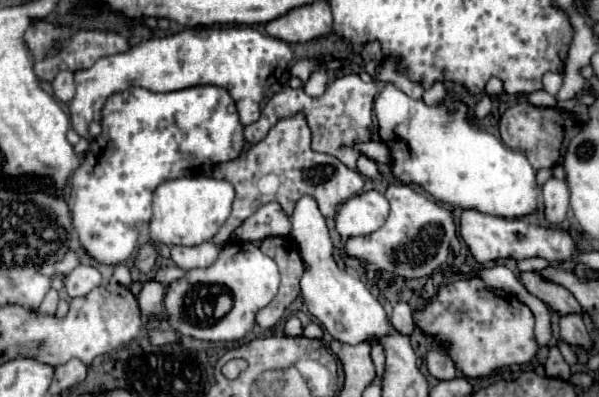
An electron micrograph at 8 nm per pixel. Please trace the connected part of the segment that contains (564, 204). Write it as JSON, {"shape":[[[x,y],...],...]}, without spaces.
{"shape":[[[551,177],[541,187],[541,195],[543,195],[543,203],[545,203],[545,209],[543,209],[545,221],[549,225],[559,225],[569,211],[569,187],[567,187],[567,183]]]}

